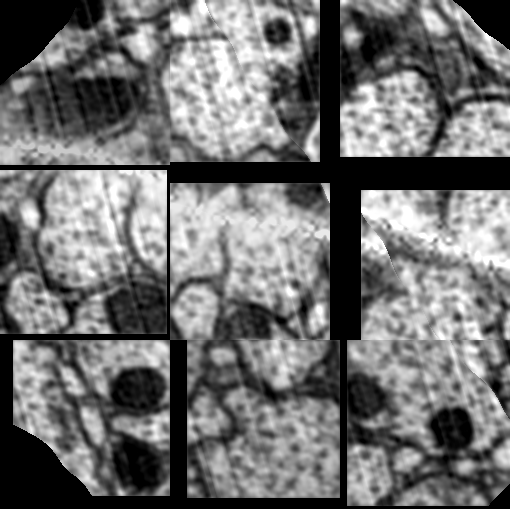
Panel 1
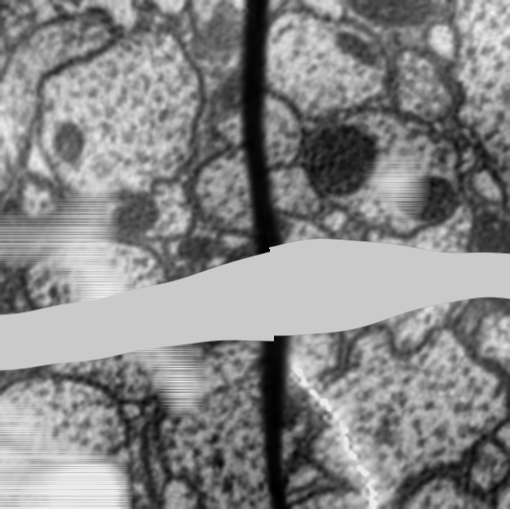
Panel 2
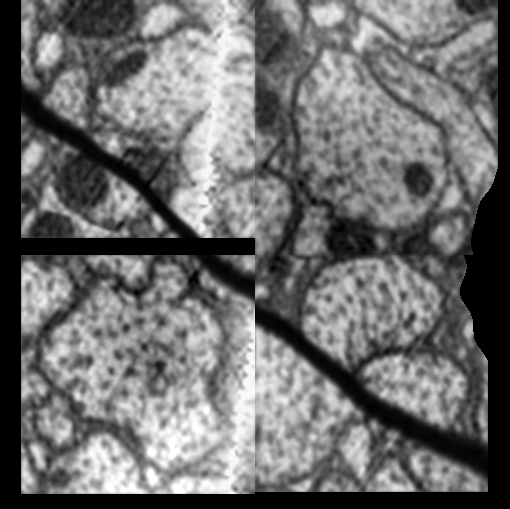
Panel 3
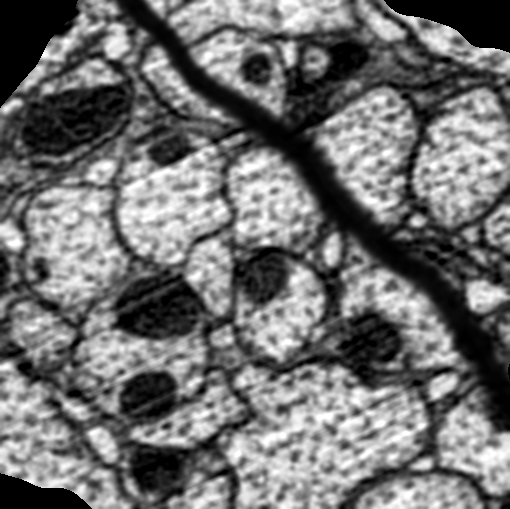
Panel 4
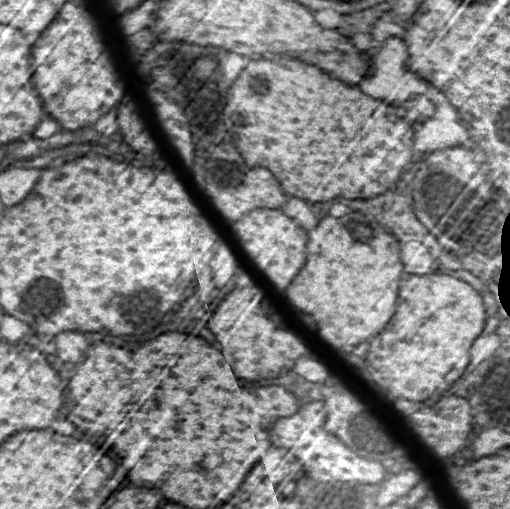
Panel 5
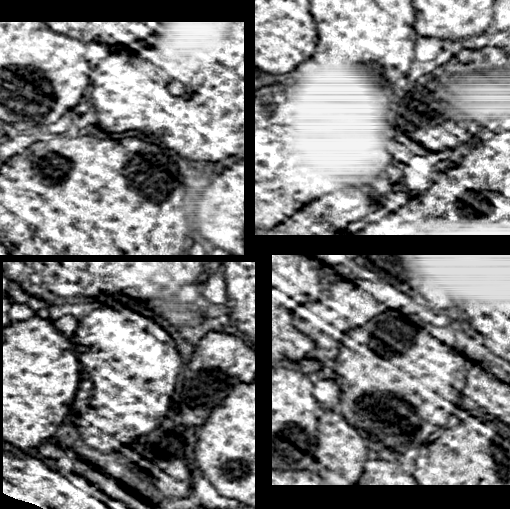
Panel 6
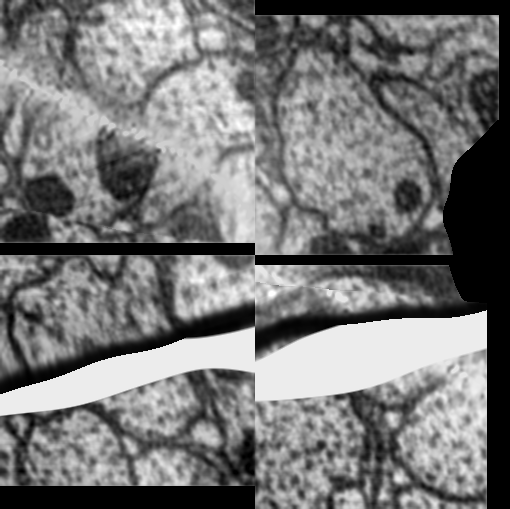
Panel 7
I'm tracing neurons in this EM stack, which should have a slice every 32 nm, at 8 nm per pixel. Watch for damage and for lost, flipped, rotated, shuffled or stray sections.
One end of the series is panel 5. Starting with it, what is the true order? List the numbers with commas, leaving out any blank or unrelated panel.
5, 1, 7, 4, 2, 3, 6

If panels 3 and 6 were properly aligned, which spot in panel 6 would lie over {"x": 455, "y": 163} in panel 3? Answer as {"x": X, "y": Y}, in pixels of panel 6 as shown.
{"x": 234, "y": 507}

